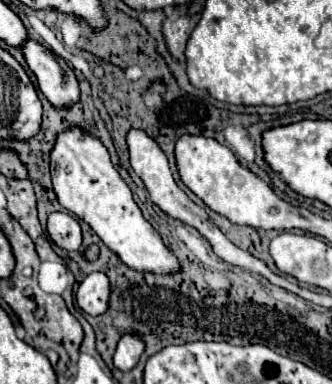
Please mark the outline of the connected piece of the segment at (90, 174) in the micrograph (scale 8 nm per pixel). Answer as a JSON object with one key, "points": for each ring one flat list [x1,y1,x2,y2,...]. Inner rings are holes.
{"points":[[80,127,60,133,56,147,52,149,50,173,60,205,86,221,126,267,154,275,172,275,182,271,178,257,162,243,162,237,144,219,140,207,132,199,130,187,114,169,106,147,96,137,84,133]]}

